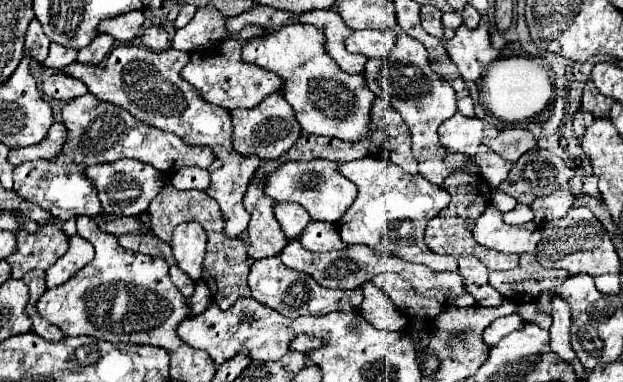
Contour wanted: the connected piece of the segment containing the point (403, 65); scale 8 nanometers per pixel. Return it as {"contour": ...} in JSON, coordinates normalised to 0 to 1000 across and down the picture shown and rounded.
{"contour":[[[631,58],[624,73],[637,94],[634,126],[628,131],[628,141],[621,152],[589,157],[589,178],[583,194],[586,194],[586,209],[589,209],[589,225],[596,230],[596,241],[602,241],[615,262],[621,262],[644,298],[644,309],[653,319],[660,356],[663,356],[663,408],[673,424],[673,455],[698,482],[708,482],[721,455],[737,450],[737,445],[750,450],[750,455],[772,461],[772,445],[766,429],[762,435],[753,429],[746,440],[730,440],[730,445],[714,440],[714,393],[705,377],[701,335],[734,293],[730,241],[711,199],[698,194],[689,178],[685,131],[676,110],[653,94],[650,79],[637,58]]]}

